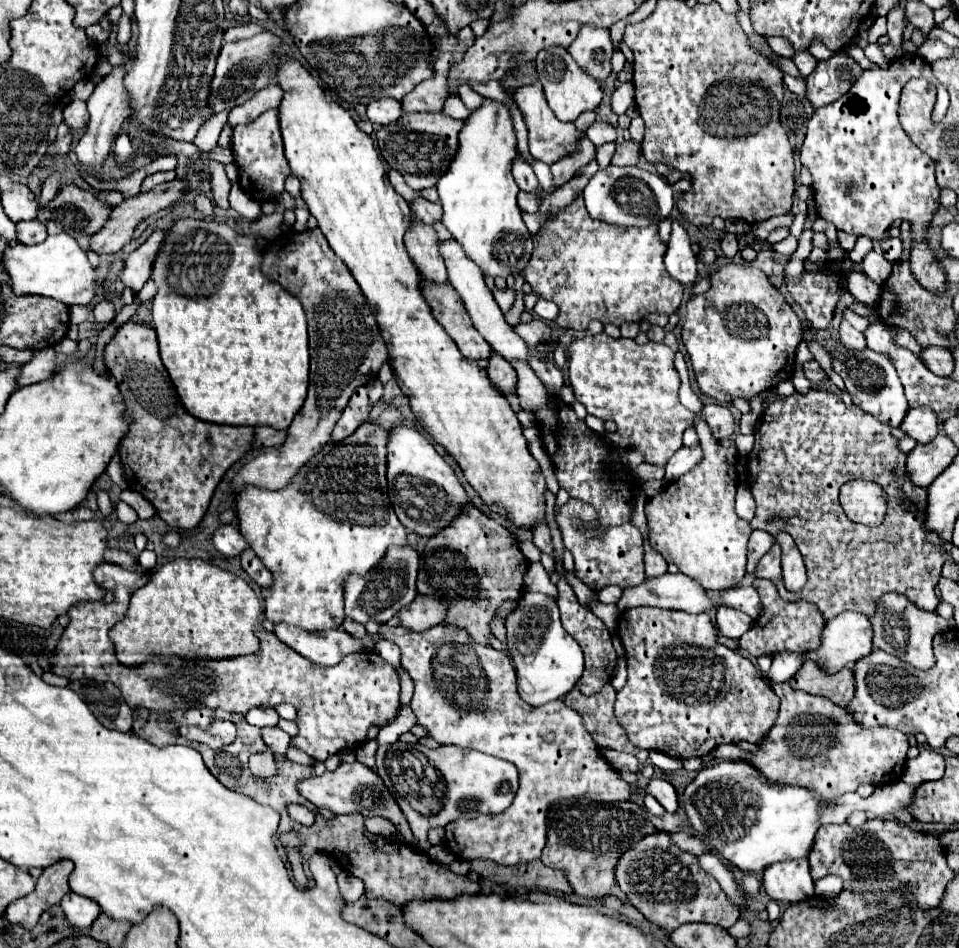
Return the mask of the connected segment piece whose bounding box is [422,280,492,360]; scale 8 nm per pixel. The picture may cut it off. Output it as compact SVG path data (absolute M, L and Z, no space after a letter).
M422 280L424 298L430 304L432 312L436 312L436 320L444 326L444 330L450 334L450 338L456 342L458 350L470 358L480 360L488 358L492 354L492 348L488 342L474 330L468 312L464 310L464 304L460 302L460 296L452 286L434 286L426 280Z

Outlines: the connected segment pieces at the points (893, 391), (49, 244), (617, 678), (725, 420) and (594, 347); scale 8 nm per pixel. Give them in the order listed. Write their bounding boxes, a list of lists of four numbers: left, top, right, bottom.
[[824,340,908,426],[2,234,98,306],[612,658,626,690],[700,404,734,440],[566,332,696,466]]

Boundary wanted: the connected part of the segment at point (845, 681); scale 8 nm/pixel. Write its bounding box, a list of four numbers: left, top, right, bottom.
[790,660,856,706]

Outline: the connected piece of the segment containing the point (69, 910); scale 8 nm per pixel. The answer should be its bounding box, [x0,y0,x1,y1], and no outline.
[60,892,102,932]

